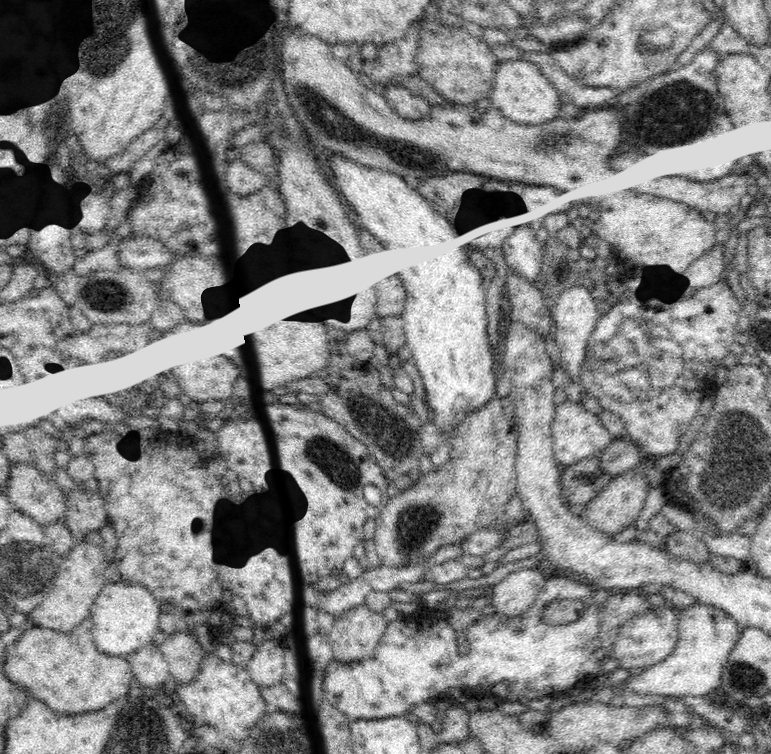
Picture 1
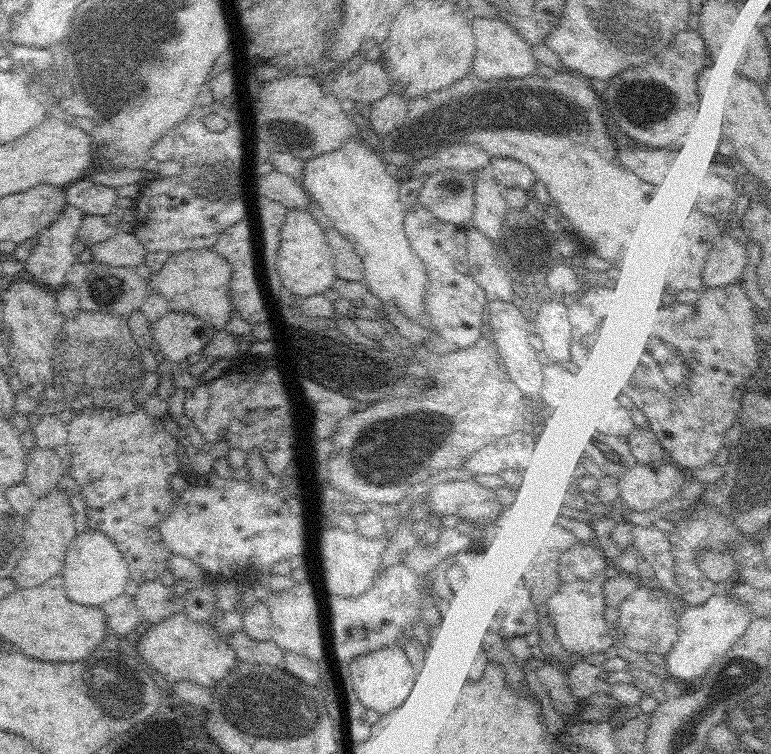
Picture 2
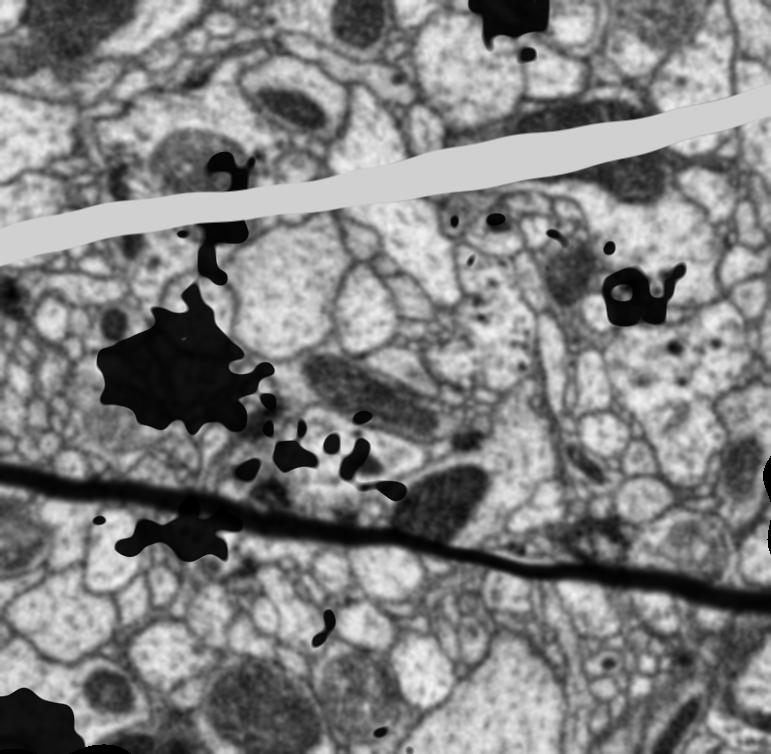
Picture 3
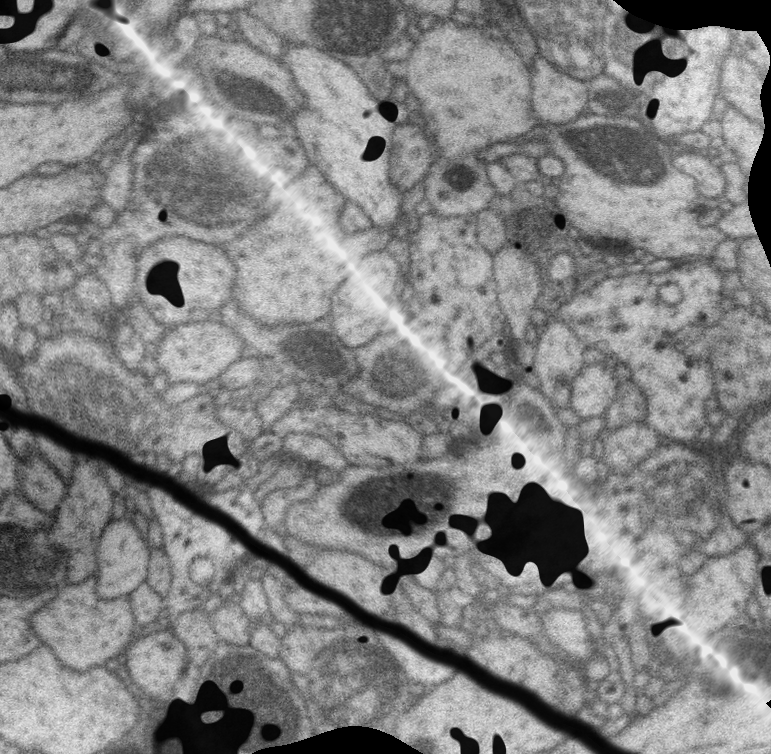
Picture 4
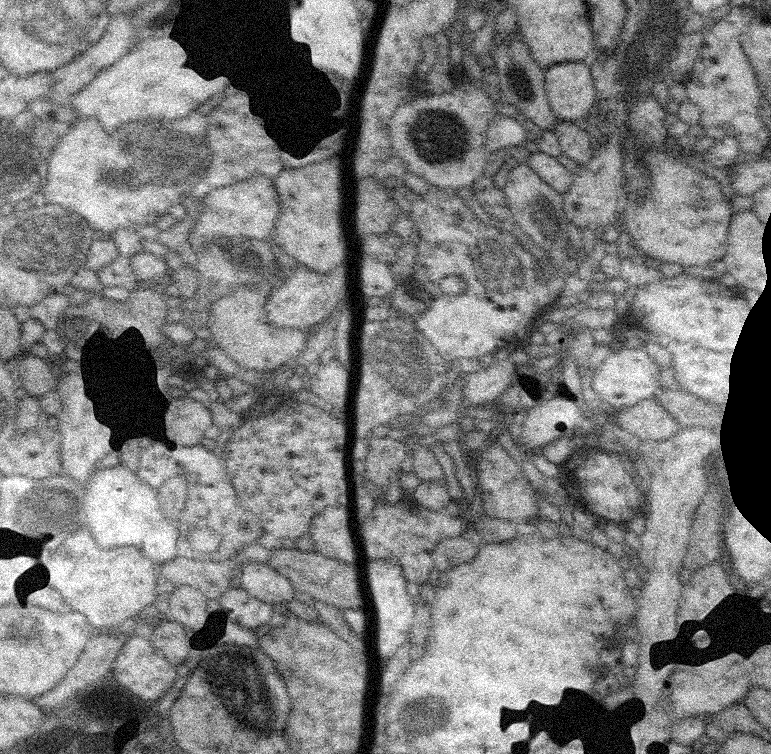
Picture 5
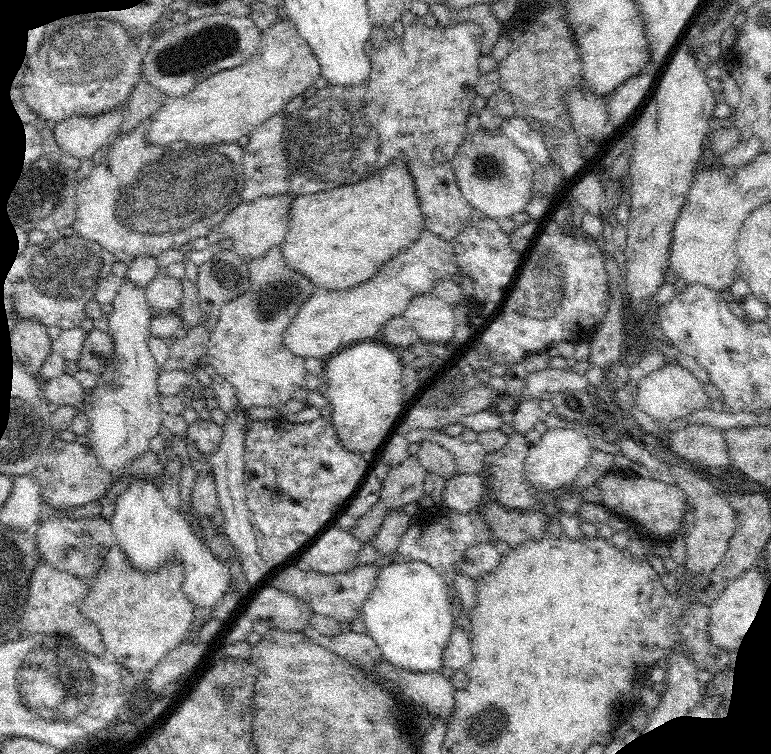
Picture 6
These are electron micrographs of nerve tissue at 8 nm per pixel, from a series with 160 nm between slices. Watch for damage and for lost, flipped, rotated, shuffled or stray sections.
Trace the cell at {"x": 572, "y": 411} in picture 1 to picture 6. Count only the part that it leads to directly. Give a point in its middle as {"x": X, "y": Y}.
{"x": 667, "y": 396}

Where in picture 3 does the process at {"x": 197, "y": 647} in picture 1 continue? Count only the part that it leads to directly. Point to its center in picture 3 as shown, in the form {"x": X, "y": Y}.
{"x": 164, "y": 584}

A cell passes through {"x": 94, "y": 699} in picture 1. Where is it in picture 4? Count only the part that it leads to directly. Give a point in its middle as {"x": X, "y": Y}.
{"x": 84, "y": 632}

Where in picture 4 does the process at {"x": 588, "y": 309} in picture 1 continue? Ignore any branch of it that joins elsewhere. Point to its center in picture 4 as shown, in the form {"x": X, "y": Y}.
{"x": 558, "y": 357}

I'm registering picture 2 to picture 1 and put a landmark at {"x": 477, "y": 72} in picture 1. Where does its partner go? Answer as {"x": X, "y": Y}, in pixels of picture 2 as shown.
{"x": 450, "y": 43}

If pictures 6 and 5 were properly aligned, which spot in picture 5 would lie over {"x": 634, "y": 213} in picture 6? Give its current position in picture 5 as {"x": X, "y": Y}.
{"x": 613, "y": 203}

